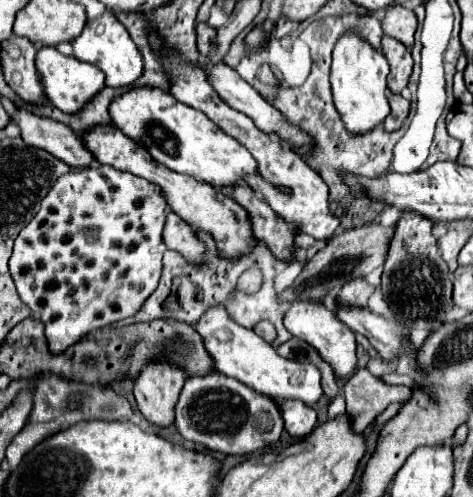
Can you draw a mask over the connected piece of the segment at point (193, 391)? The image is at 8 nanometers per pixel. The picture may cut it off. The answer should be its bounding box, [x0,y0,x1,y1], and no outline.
[176,372,284,456]

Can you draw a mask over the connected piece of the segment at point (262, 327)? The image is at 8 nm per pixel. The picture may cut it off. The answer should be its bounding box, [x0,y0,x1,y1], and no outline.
[254,322,276,342]

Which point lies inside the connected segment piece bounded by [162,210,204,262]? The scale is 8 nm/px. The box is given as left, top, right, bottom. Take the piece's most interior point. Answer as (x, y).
(178, 236)

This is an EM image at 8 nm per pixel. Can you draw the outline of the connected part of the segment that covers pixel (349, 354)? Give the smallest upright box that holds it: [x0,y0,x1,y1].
[284,302,358,378]

